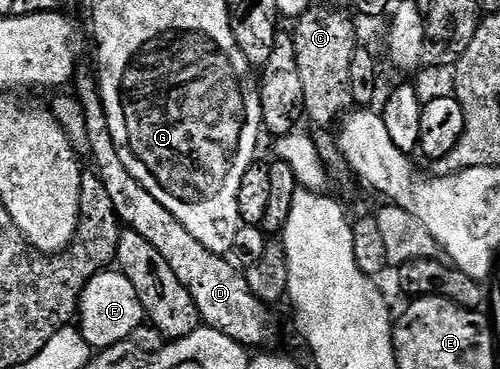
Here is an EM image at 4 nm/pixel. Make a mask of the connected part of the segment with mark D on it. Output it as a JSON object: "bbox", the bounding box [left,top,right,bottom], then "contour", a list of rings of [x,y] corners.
{"bbox":[73,68,275,348],"contour":[[[83,68],[76,69],[73,79],[74,97],[85,112],[85,132],[87,133],[86,149],[91,149],[91,158],[95,161],[95,170],[99,173],[98,181],[105,188],[111,206],[115,210],[115,217],[126,229],[137,232],[165,256],[165,264],[173,268],[177,280],[189,288],[189,296],[193,296],[193,304],[197,304],[202,325],[217,328],[217,332],[225,332],[225,336],[233,336],[243,346],[248,348],[263,348],[266,342],[275,338],[275,330],[271,327],[271,314],[268,303],[261,302],[249,288],[246,277],[224,255],[209,252],[205,244],[197,240],[121,164],[121,156],[117,156],[117,148],[113,144],[113,136],[109,132],[109,120],[105,116],[103,100],[99,97],[99,79]]]}

